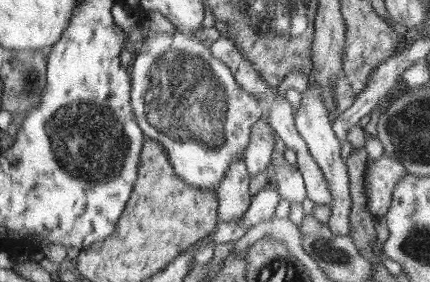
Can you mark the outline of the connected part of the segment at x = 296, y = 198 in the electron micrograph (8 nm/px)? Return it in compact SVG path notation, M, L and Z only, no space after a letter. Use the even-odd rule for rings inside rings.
M274 130L274 151L272 154L270 180L278 188L279 194L289 202L303 202L307 197L304 178L297 167L287 163L283 157L286 144Z

